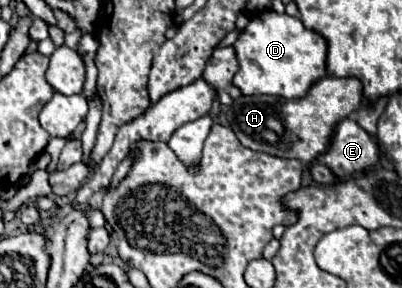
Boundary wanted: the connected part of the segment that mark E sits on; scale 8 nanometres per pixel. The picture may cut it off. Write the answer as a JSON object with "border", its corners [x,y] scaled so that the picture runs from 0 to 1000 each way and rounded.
{"border":[[[853,413],[833,448],[818,524],[803,531],[794,559],[823,580],[843,622],[863,622],[938,573],[943,545],[948,517],[938,483],[923,476],[878,413]]]}

